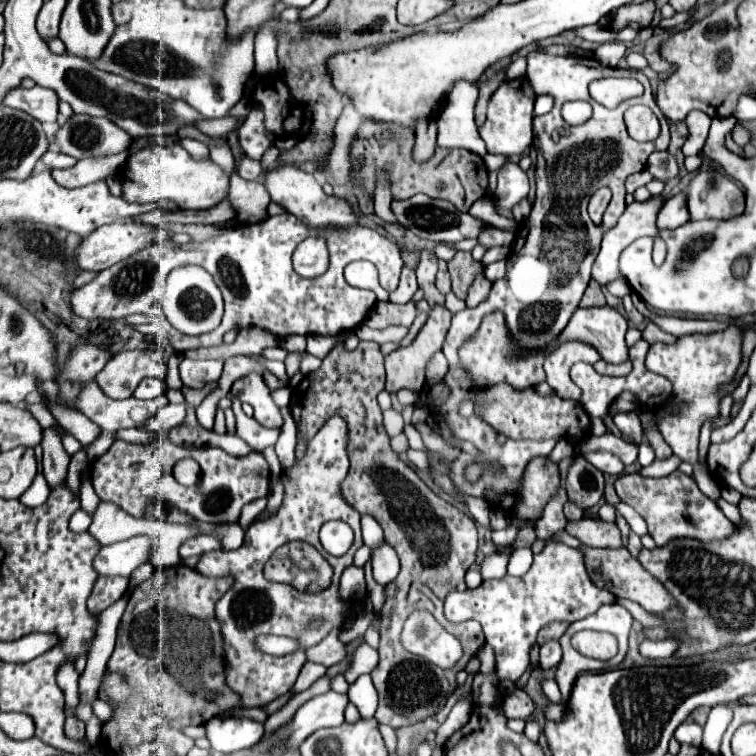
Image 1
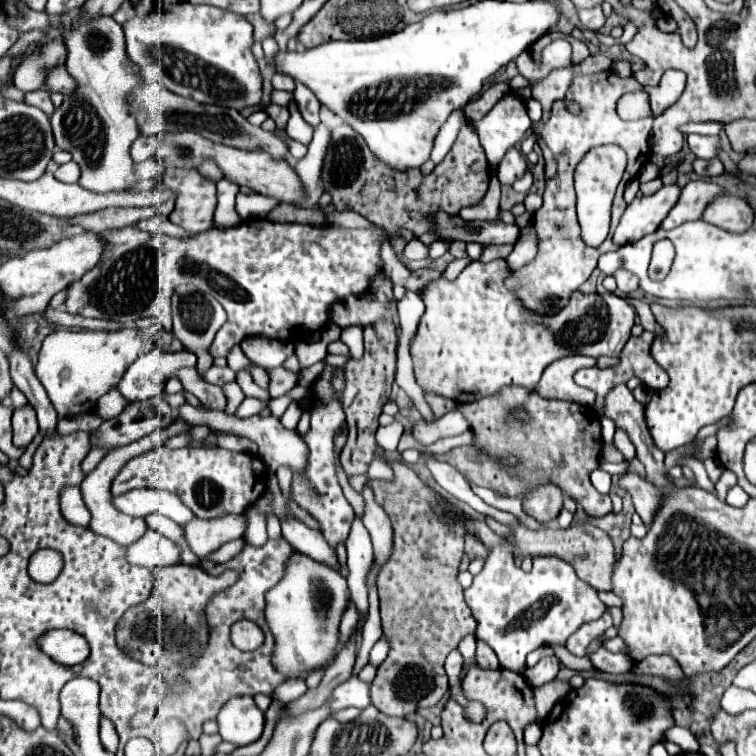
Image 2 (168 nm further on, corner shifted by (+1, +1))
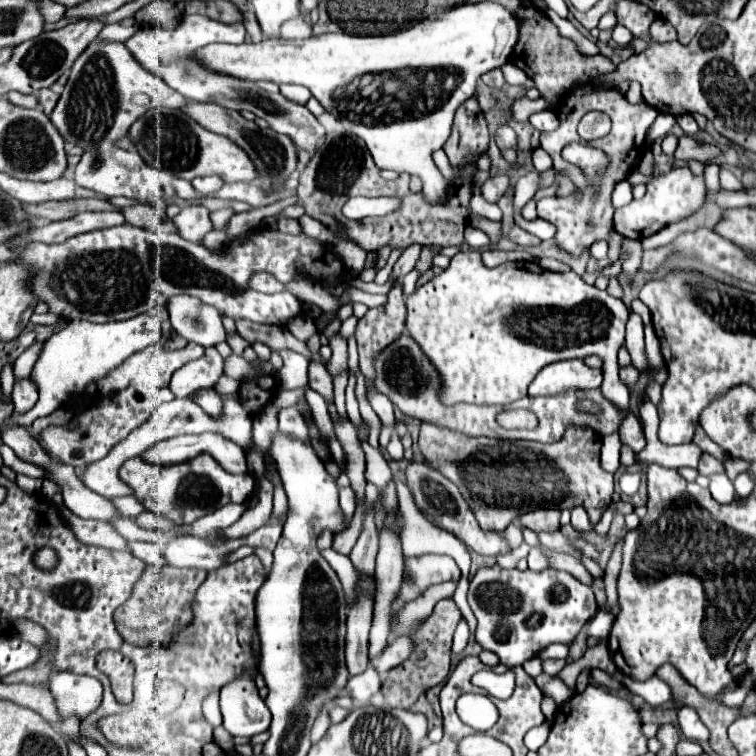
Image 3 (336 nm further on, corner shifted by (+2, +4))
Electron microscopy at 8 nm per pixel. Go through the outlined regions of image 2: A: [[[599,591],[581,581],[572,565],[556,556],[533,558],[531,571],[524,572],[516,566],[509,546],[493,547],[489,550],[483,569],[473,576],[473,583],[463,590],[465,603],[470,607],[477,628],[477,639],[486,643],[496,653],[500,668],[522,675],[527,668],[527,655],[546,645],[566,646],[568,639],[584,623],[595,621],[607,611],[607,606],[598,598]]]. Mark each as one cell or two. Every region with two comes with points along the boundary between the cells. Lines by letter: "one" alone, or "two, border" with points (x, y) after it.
A: one

